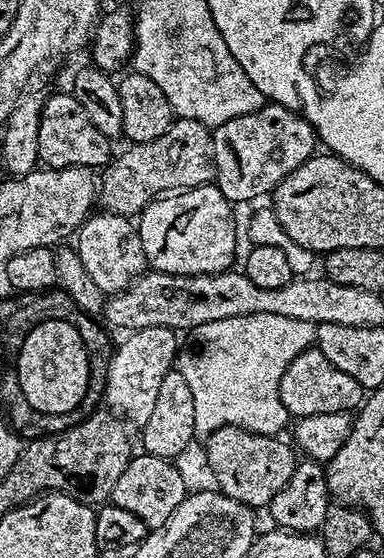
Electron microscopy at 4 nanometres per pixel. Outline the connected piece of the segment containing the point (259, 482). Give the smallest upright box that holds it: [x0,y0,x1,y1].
[208,426,298,508]

